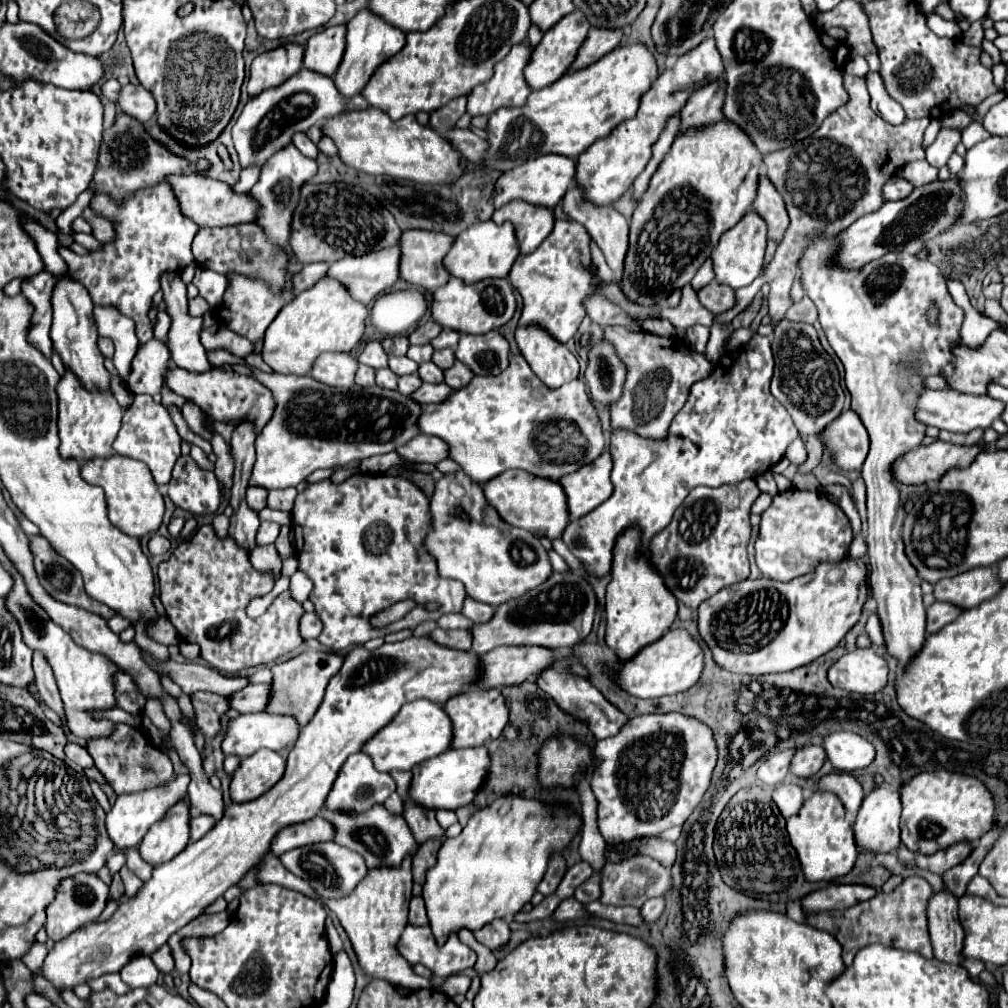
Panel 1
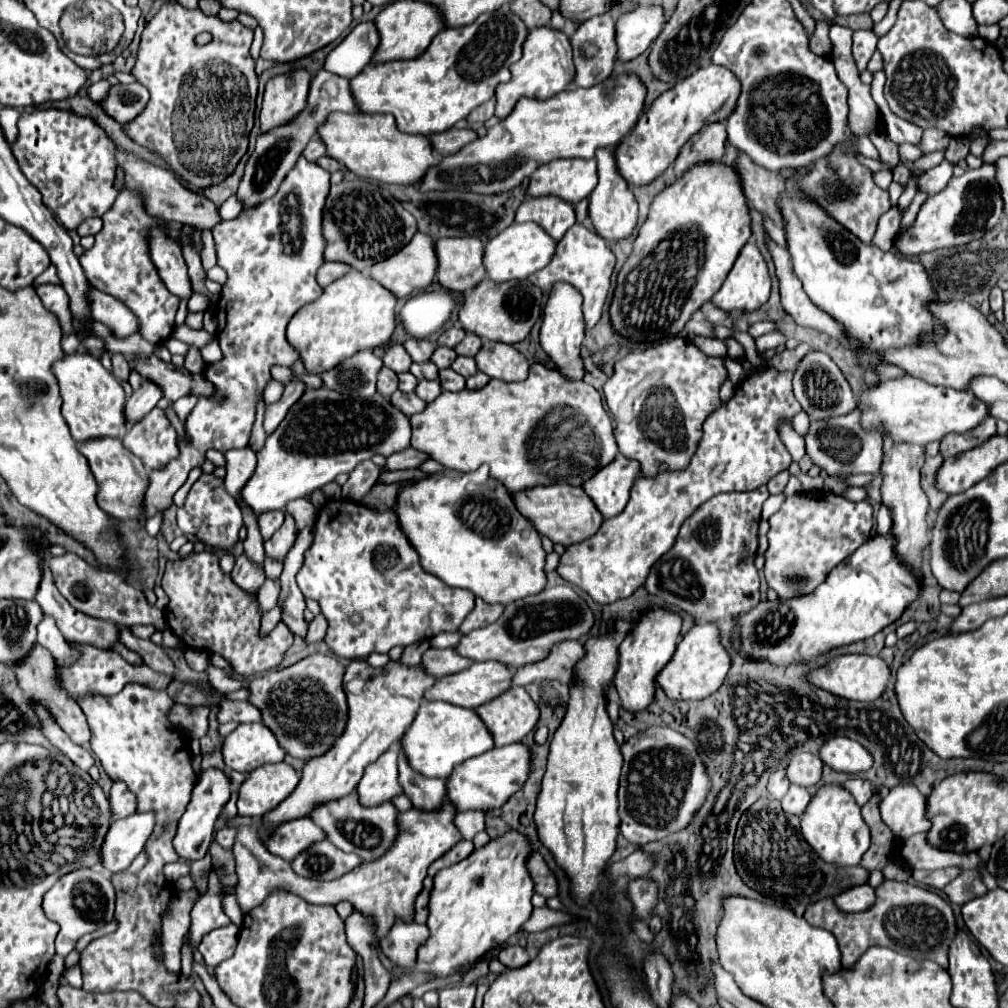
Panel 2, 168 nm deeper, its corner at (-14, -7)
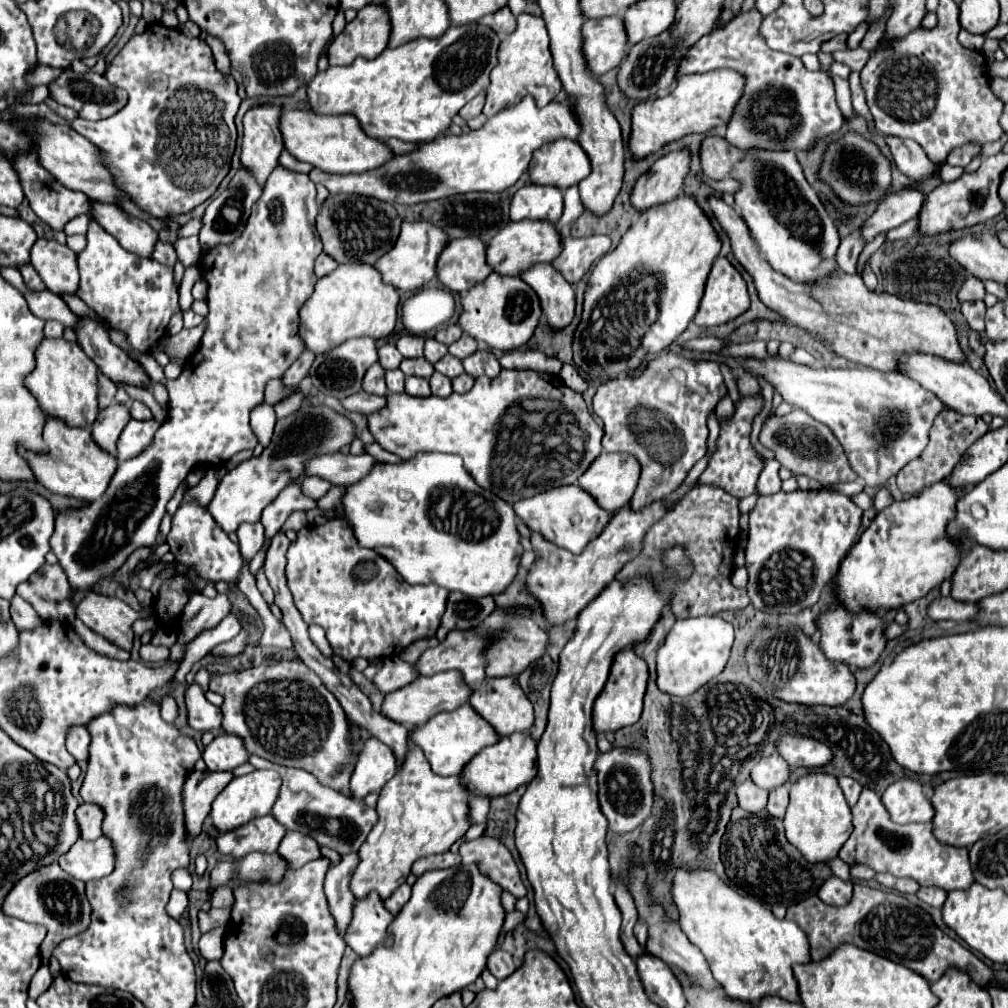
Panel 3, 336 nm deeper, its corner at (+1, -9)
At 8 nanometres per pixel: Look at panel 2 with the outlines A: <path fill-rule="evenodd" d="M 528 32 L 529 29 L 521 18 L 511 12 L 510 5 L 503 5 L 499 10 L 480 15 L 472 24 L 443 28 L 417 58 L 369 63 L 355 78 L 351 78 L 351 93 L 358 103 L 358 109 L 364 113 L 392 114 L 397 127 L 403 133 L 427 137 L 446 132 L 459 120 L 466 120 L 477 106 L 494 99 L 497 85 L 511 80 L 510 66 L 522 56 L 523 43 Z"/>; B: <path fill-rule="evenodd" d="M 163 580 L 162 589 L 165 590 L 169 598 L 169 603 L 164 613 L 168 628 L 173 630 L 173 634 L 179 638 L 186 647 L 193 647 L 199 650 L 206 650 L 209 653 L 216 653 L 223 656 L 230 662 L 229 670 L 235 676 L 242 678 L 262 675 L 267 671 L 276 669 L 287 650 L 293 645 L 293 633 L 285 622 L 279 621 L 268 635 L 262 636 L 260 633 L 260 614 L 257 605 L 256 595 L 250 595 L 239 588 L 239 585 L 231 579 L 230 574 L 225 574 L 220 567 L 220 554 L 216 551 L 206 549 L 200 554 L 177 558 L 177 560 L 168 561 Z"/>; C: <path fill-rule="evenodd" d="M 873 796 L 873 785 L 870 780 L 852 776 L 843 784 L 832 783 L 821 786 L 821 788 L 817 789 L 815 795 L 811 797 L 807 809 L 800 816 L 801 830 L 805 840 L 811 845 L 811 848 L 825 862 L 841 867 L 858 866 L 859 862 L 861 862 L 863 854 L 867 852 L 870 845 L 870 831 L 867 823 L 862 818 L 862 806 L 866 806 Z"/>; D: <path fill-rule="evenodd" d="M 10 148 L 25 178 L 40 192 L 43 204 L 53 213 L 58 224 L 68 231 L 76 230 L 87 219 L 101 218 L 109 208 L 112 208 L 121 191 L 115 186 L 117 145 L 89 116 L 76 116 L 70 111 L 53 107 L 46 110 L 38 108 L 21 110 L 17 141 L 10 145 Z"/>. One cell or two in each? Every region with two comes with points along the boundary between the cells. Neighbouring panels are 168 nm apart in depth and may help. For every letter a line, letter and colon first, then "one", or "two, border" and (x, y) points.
A: one
B: one
C: two, border (842, 784), (854, 801), (861, 807)
D: one

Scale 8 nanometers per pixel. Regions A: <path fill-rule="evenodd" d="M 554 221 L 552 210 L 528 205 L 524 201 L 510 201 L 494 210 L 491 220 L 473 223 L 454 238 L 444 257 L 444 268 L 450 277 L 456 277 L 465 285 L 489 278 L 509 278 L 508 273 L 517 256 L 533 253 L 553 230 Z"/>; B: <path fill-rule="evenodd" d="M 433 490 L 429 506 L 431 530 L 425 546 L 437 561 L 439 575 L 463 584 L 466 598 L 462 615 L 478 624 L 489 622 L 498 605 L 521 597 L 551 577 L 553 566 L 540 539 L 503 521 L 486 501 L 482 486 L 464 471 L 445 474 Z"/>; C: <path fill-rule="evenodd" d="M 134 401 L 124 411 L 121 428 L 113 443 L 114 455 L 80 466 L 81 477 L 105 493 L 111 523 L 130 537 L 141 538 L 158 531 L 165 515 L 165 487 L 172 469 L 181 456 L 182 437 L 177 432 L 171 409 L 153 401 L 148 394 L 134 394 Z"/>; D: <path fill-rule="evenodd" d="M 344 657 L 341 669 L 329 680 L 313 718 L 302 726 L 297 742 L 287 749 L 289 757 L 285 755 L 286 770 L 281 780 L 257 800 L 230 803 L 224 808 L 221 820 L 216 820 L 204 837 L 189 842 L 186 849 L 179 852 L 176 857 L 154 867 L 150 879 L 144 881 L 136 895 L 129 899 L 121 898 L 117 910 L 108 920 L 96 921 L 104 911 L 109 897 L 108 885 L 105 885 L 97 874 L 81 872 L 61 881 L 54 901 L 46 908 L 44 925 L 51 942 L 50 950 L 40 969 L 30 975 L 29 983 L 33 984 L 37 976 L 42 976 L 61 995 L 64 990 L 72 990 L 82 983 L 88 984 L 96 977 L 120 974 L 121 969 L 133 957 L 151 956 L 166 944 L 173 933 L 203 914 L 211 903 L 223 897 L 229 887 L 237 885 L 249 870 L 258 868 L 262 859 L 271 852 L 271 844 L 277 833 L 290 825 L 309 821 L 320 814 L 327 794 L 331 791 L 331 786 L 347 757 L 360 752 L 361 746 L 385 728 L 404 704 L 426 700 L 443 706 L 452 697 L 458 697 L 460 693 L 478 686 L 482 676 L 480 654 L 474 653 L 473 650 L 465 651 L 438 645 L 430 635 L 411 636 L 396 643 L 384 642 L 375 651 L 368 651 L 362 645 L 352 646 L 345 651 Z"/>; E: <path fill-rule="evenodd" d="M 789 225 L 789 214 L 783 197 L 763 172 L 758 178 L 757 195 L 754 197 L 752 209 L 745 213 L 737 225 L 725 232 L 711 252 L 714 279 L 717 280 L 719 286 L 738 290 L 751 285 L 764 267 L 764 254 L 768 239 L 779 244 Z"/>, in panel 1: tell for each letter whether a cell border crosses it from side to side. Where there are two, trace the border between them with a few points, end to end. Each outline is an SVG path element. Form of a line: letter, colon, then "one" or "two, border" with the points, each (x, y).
A: two, border (491, 220), (496, 224), (507, 221), (512, 226), (520, 253)
B: two, border (466, 596), (490, 604), (495, 608)
C: two, border (114, 454), (118, 453), (140, 460), (148, 468), (152, 479), (162, 489)
D: two, border (95, 921), (78, 926), (62, 938), (51, 943)
E: two, border (752, 207), (764, 220), (768, 238)

